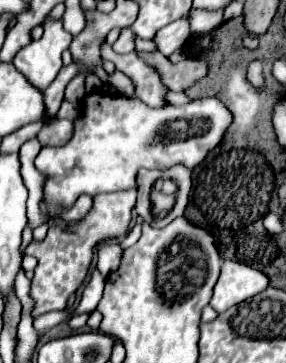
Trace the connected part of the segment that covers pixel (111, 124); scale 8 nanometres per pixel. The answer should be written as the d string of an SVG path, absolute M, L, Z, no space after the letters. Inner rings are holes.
M100 91L84 99L84 111L74 121L74 137L66 147L44 147L36 155L36 169L50 175L44 187L46 201L50 205L50 217L54 215L54 205L70 205L80 193L94 197L96 193L110 193L120 189L136 187L136 173L140 167L164 169L176 163L196 167L204 157L220 145L224 133L232 125L232 113L218 99L198 99L182 107L148 107L142 101L126 99L124 95L104 95ZM198 117L208 123L206 135L196 135L184 141L174 141L166 137L164 125L176 119Z

